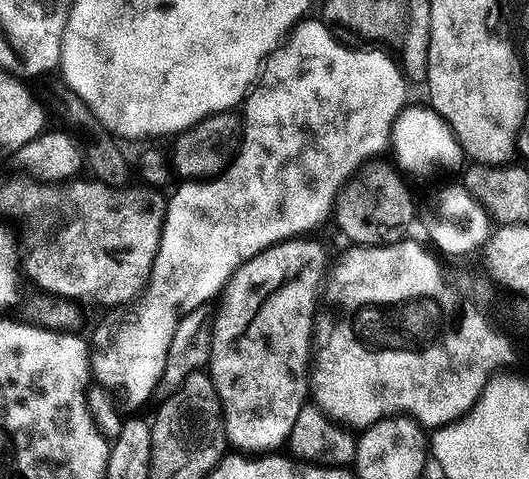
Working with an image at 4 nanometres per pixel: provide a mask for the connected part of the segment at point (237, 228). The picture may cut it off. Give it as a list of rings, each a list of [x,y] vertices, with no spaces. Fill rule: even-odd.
[[[303,19],[290,31],[285,42],[278,46],[275,53],[271,53],[261,66],[258,80],[254,82],[249,93],[246,94],[240,106],[240,144],[230,162],[221,173],[209,179],[190,179],[182,185],[170,201],[165,202],[166,218],[162,221],[162,244],[158,246],[158,254],[152,263],[150,278],[143,289],[140,300],[133,306],[134,313],[127,315],[123,321],[114,321],[111,325],[102,325],[92,337],[92,352],[90,355],[90,367],[92,377],[97,384],[103,385],[114,394],[115,398],[127,401],[130,405],[142,405],[154,389],[159,388],[162,372],[164,371],[164,359],[168,355],[168,347],[172,347],[172,335],[176,335],[176,327],[184,315],[188,315],[193,309],[203,308],[207,303],[219,296],[226,288],[231,275],[240,268],[245,261],[252,259],[260,251],[264,251],[273,245],[279,245],[282,241],[288,241],[292,237],[313,234],[317,225],[322,225],[333,214],[334,201],[338,198],[338,192],[346,186],[346,182],[363,168],[367,163],[373,162],[382,152],[387,152],[390,143],[390,132],[394,126],[394,120],[407,108],[406,89],[408,82],[400,68],[399,62],[389,57],[389,52],[378,47],[358,47],[362,49],[349,49],[341,45],[333,37],[331,26],[321,19]]]

